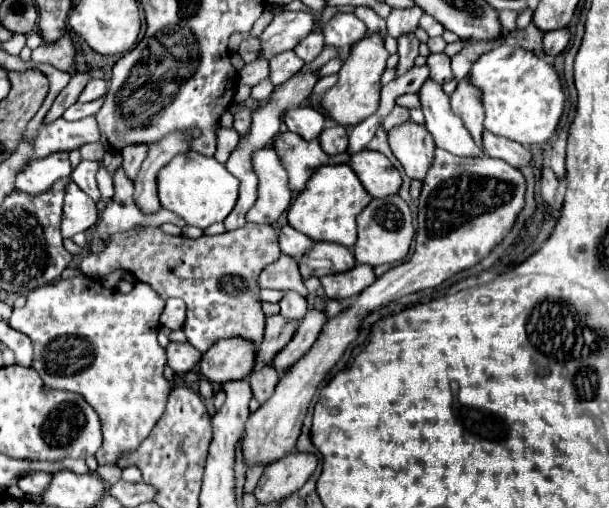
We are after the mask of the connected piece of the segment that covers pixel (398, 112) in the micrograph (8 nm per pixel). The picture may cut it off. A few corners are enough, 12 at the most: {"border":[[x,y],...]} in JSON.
{"border":[[395,105],[383,121],[383,131],[411,121],[409,109]]}

